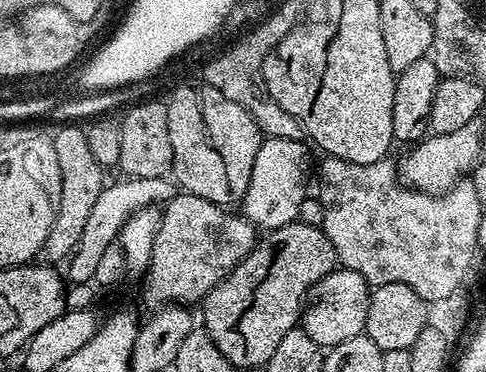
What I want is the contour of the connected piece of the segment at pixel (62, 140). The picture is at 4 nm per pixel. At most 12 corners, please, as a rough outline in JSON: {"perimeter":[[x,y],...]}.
{"perimeter":[[85,129],[52,134],[60,200],[39,263],[65,263],[104,187]]}

